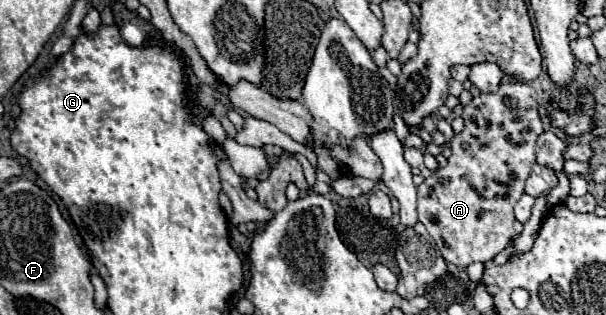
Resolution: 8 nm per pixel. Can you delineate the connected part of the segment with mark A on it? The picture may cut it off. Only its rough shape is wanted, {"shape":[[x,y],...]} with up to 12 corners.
{"shape":[[529,84],[465,106],[447,166],[417,186],[447,262],[489,262],[543,132]]}

